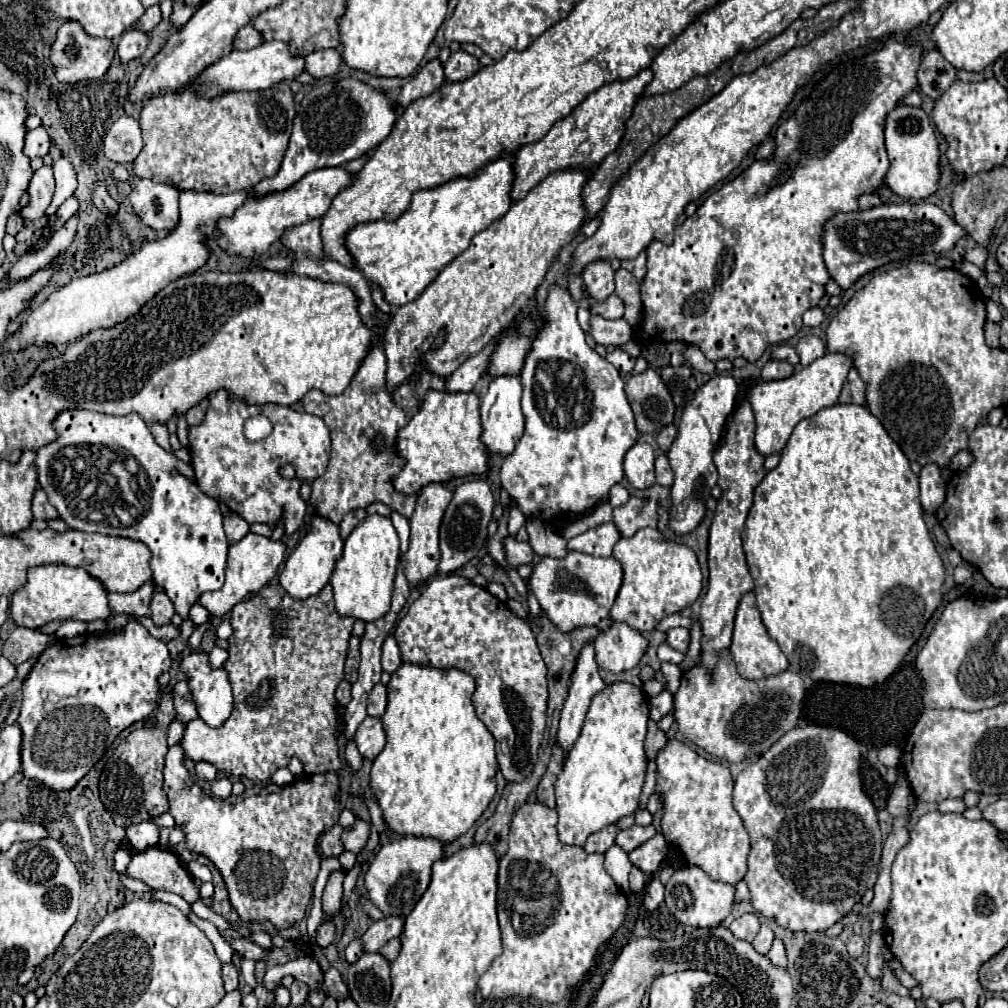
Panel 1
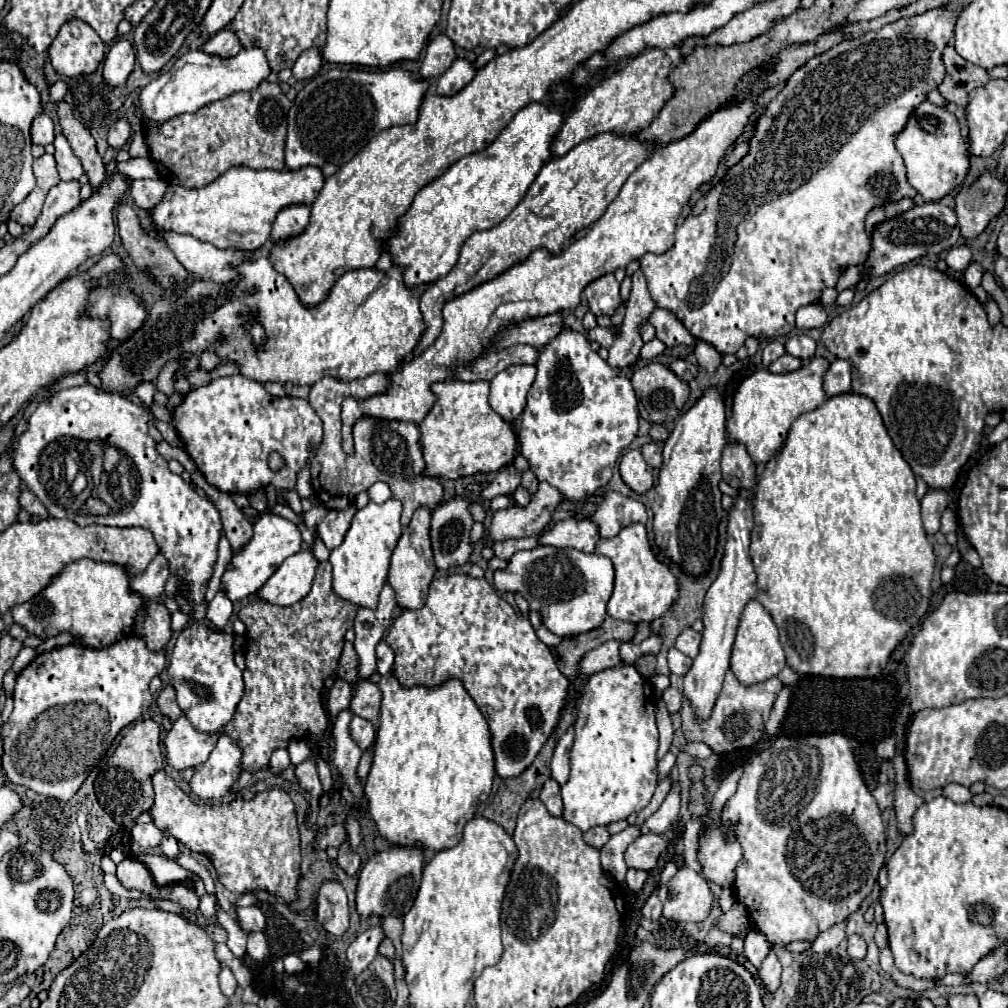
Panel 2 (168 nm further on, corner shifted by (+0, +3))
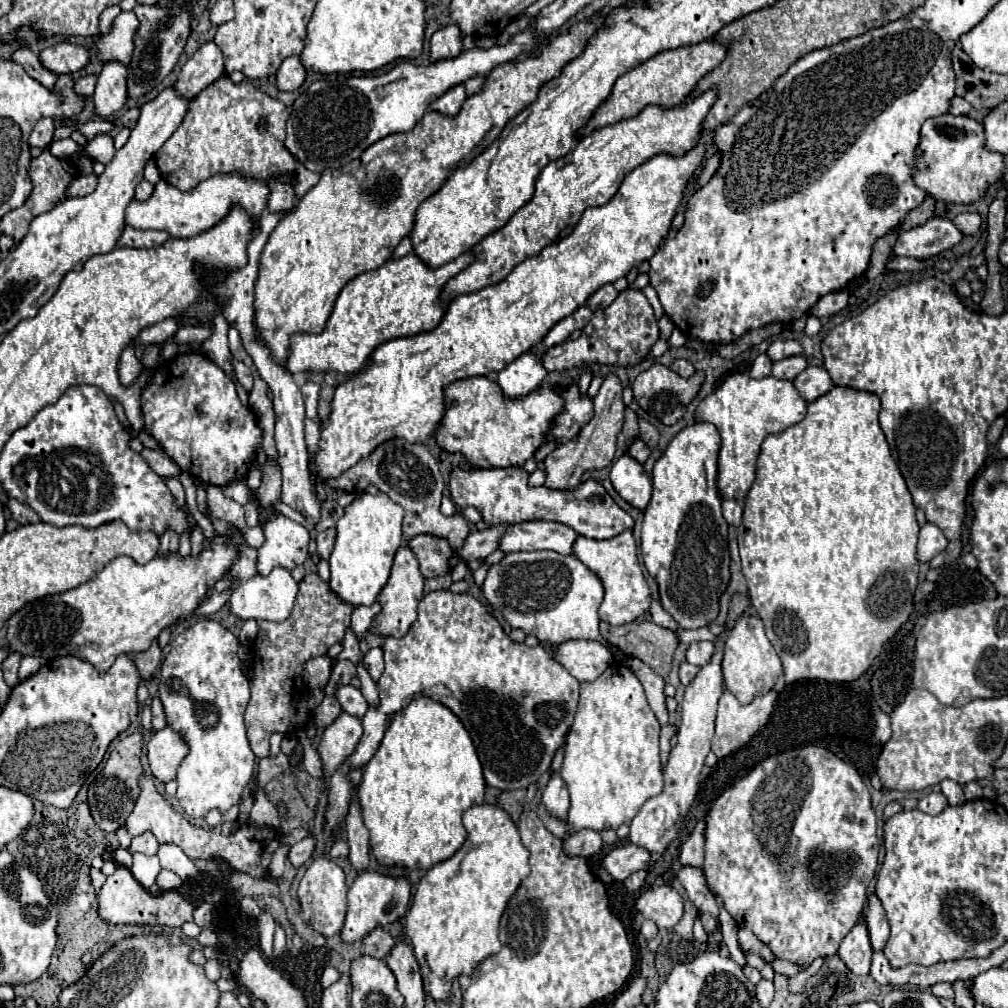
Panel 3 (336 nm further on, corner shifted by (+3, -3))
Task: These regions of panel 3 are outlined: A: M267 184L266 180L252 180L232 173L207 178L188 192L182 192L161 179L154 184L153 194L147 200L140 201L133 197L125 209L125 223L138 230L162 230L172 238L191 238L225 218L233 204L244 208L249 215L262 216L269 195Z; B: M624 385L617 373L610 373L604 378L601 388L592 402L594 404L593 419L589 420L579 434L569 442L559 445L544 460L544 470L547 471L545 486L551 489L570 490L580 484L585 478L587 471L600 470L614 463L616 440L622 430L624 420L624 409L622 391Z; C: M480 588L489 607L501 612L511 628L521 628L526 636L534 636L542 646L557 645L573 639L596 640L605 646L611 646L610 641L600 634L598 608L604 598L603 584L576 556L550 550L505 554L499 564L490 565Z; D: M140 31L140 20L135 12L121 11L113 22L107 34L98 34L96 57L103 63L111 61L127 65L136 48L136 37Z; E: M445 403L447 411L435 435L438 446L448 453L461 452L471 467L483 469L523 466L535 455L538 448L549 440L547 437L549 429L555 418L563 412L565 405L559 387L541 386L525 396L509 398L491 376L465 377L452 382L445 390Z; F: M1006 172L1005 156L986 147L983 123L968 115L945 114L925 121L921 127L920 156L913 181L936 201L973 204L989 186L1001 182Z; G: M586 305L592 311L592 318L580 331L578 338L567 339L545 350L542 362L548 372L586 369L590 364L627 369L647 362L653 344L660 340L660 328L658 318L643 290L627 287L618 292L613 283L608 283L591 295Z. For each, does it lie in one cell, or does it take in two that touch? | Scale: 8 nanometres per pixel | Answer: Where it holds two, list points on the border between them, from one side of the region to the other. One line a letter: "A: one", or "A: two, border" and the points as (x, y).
A: one
B: one
C: one
D: one
E: one
F: one
G: two, border (619, 292), (612, 302), (592, 312)

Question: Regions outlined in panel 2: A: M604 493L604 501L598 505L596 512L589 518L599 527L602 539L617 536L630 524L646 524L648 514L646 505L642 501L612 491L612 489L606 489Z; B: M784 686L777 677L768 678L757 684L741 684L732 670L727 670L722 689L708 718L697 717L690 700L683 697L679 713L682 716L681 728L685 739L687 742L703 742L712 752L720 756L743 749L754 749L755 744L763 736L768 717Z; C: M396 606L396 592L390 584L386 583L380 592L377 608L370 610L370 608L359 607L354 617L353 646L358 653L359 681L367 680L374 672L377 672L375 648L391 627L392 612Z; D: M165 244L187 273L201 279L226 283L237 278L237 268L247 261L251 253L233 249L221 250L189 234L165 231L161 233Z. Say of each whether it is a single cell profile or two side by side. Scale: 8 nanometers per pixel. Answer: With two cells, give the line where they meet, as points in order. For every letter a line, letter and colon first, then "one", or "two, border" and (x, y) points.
A: one
B: one
C: one
D: one

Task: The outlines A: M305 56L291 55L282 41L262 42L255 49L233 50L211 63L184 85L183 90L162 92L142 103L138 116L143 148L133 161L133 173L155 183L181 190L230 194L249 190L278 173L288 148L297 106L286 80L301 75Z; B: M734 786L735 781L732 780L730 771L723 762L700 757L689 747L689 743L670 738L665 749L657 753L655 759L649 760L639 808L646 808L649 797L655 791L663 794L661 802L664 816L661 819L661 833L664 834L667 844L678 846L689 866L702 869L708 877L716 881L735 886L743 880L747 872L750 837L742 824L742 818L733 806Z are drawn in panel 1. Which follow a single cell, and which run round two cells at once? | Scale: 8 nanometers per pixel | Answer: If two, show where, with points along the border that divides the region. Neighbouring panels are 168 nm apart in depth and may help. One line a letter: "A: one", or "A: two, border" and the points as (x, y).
A: two, border (285, 81), (260, 90), (225, 92), (211, 99), (198, 97), (190, 89), (183, 90)
B: two, border (655, 759), (656, 775), (655, 790)

